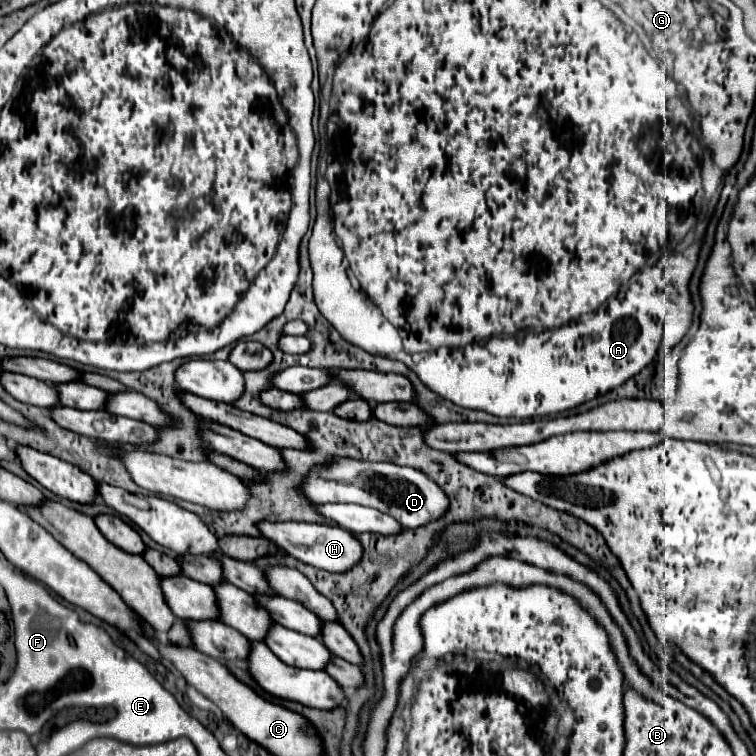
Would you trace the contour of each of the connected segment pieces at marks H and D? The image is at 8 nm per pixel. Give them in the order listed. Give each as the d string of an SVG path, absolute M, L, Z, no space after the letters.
M262 523L262 535L274 541L284 553L292 555L294 559L324 569L328 573L344 573L350 571L362 559L362 543L346 529L338 525L324 525L324 523Z
M334 459L326 467L316 467L304 481L304 493L314 503L356 503L394 515L406 529L416 529L438 521L450 507L450 499L422 471L394 463L358 463L352 459Z

